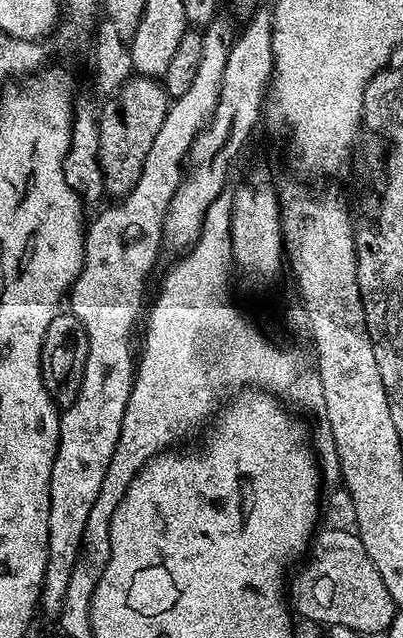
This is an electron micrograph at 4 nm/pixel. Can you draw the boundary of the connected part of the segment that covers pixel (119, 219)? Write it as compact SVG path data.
M215 17L202 31L204 53L200 53L200 66L196 69L196 77L192 80L188 93L184 93L184 97L173 100L167 106L164 125L160 125L160 133L156 133L156 138L148 149L148 157L144 157L144 173L140 173L140 181L136 181L133 189L121 196L120 201L115 202L118 203L115 207L106 207L94 220L91 218L86 229L86 252L82 262L82 272L78 274L74 286L70 288L68 307L70 303L69 310L72 314L80 317L80 321L84 321L84 329L88 332L88 361L84 365L84 381L80 385L76 401L71 407L65 408L60 415L62 420L60 441L50 478L48 565L44 569L40 600L41 614L46 614L50 621L57 620L60 609L64 609L68 581L72 581L74 566L79 563L84 551L82 539L86 535L88 516L92 514L92 505L96 505L96 497L100 497L100 485L104 485L104 473L108 473L112 453L116 453L116 441L120 441L120 425L124 421L124 409L134 388L136 374L134 330L137 327L139 330L140 320L148 307L146 286L150 283L150 274L153 273L158 258L164 255L162 246L164 219L168 207L172 205L172 197L176 197L176 189L182 180L186 154L190 152L192 141L209 123L210 114L216 109L216 101L220 97L220 83L224 81L224 67L228 65L230 44L236 38L235 28L230 28L229 21L222 18Z

